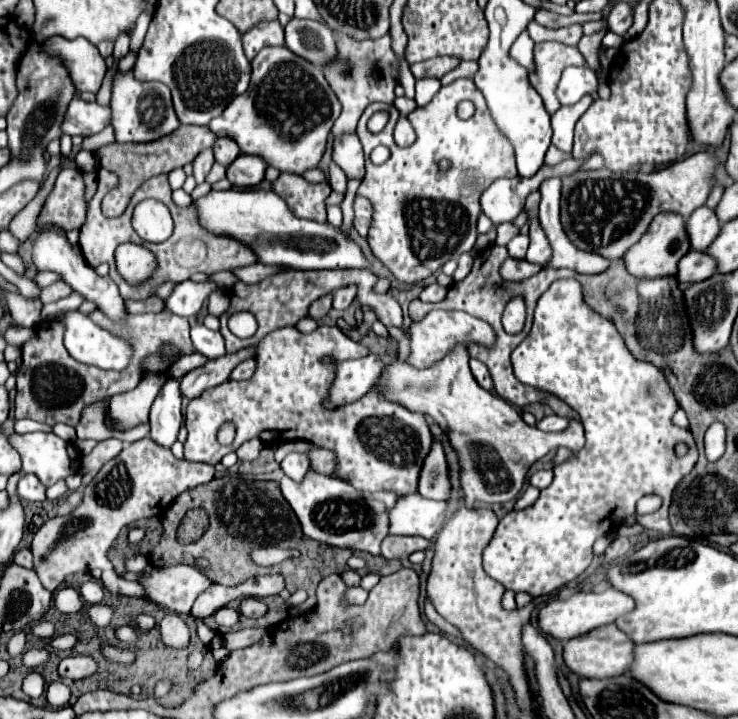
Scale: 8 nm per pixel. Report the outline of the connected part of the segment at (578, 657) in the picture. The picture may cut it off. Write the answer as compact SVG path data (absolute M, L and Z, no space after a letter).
M616 625L598 627L594 631L588 631L586 635L580 635L576 639L570 639L564 643L564 665L574 671L578 677L584 679L608 679L614 675L622 675L630 663L632 663L632 649L634 643L628 635L624 635Z

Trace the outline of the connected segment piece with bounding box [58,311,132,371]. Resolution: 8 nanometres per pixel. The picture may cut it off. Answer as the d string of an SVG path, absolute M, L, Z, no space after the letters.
M78 311L62 313L58 319L66 325L64 345L76 361L114 371L120 371L128 365L132 353L124 339L100 329Z

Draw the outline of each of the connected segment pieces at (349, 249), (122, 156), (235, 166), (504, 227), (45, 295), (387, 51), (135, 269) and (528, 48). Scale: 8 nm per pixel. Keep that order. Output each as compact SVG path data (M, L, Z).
M228 189L228 191L210 191L208 195L192 201L196 207L198 223L206 227L212 235L228 235L232 239L238 239L240 243L246 243L254 255L258 255L258 261L264 265L284 265L290 269L362 269L368 267L368 261L362 257L360 247L346 237L340 229L334 229L332 225L322 225L316 221L306 221L290 213L288 205L282 197L278 197L274 191L266 189Z
M180 125L178 131L172 131L170 135L156 139L154 143L108 143L100 149L94 151L94 157L98 157L98 165L102 169L114 171L118 175L118 189L114 187L104 201L104 213L108 217L118 217L122 215L122 211L126 211L130 197L134 195L134 191L150 177L156 175L164 175L174 171L176 167L184 167L186 163L192 163L194 157L206 149L214 145L216 135L208 129L208 127L198 127L198 125Z
M242 153L230 167L226 167L226 179L236 187L256 187L264 179L264 171L264 159Z
M502 223L502 225L498 225L497 244L506 246L508 241L516 235L518 235L518 227L514 227L512 223Z
M58 281L58 283L54 283L54 285L50 285L50 287L46 287L46 289L42 291L42 303L58 301L58 299L62 299L62 297L68 297L70 293L72 293L70 285L66 285L64 281Z
M338 35L336 45L338 45L338 61L324 69L324 77L342 103L342 115L336 119L332 135L346 135L356 133L358 119L370 103L394 101L396 97L394 87L398 85L398 61L390 47L390 35L366 41L356 41L348 35Z
M126 243L116 249L116 267L126 283L138 285L150 279L150 275L154 275L154 267L158 265L154 255L146 251L146 247Z
M522 31L520 37L514 41L512 49L510 49L510 55L522 63L528 71L534 71L534 59L532 59L532 47L534 47L534 41L530 39L528 31Z

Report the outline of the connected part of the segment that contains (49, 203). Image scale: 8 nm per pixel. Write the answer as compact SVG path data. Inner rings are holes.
M62 169L56 177L54 187L36 219L36 223L46 223L46 227L58 227L62 231L80 229L86 221L86 201L84 201L84 183L82 177L72 169Z

